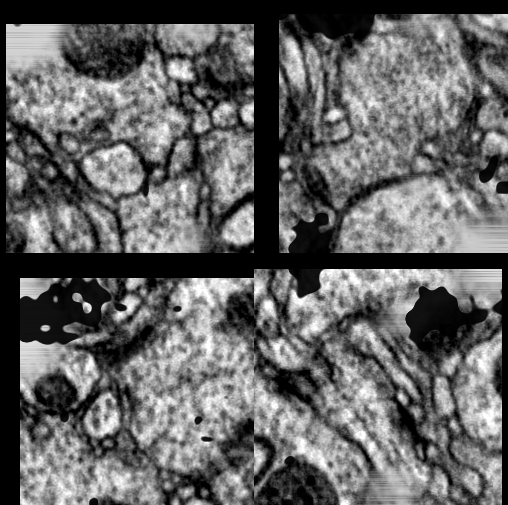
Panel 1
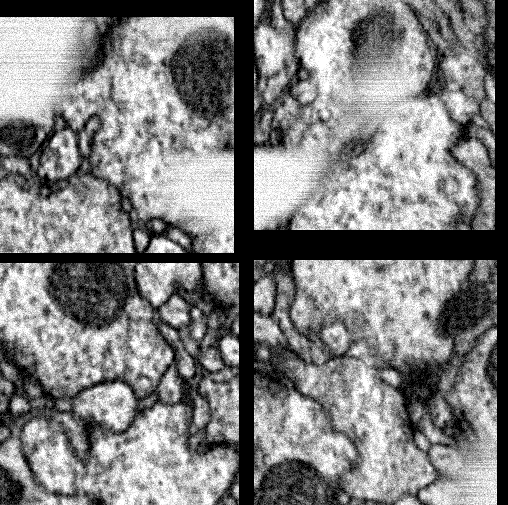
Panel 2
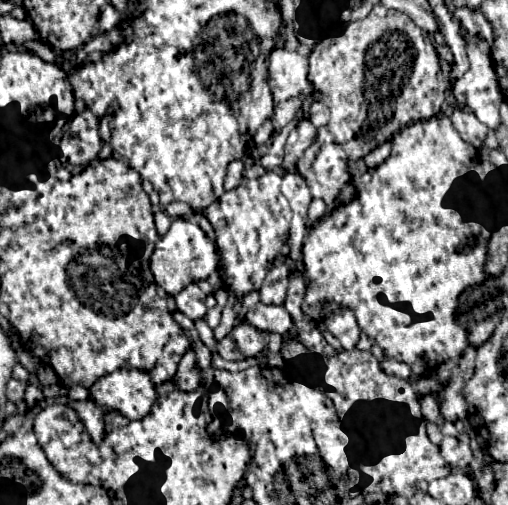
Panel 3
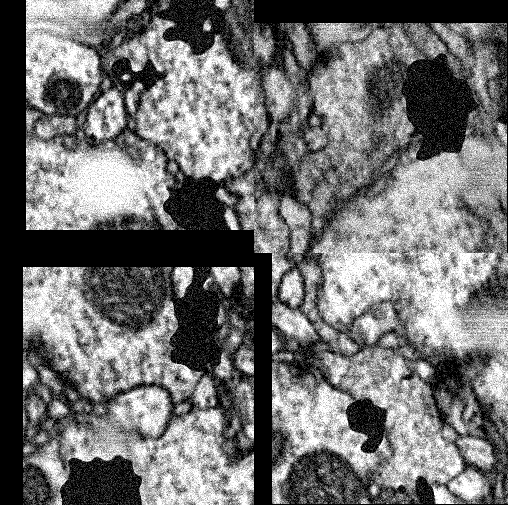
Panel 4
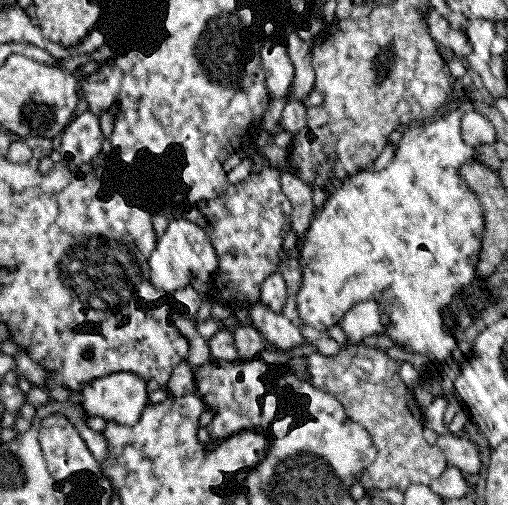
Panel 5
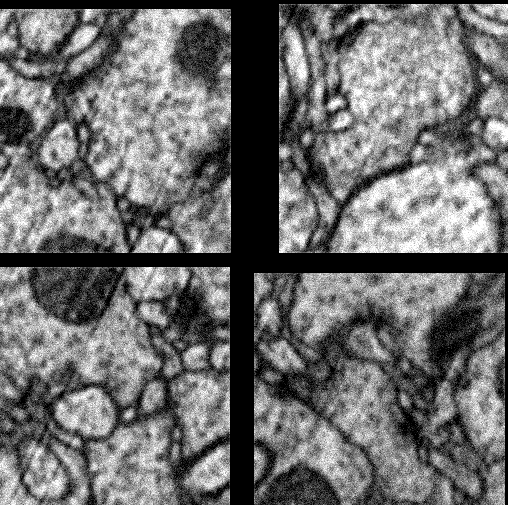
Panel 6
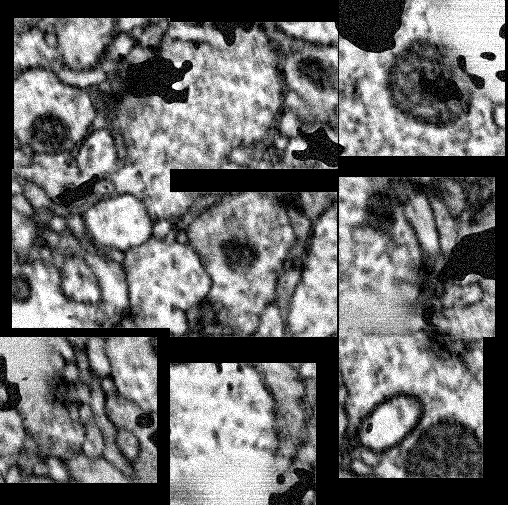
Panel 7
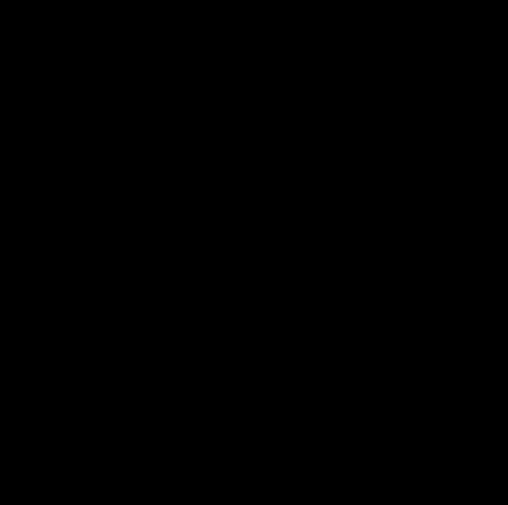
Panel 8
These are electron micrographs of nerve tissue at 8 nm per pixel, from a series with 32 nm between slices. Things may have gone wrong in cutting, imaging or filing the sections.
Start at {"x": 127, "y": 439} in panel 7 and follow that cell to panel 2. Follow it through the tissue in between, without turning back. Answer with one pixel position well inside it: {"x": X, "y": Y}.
{"x": 449, "y": 461}

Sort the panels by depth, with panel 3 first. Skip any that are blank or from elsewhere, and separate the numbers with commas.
3, 2, 4, 5, 6, 1, 7

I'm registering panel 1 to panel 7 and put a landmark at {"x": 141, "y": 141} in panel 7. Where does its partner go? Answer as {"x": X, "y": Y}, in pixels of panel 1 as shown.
{"x": 146, "y": 402}

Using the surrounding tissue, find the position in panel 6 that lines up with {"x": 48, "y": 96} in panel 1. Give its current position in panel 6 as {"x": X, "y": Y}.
{"x": 18, "y": 339}

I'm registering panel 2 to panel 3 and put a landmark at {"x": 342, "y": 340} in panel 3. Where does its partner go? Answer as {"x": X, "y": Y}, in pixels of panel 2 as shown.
{"x": 331, "y": 347}

